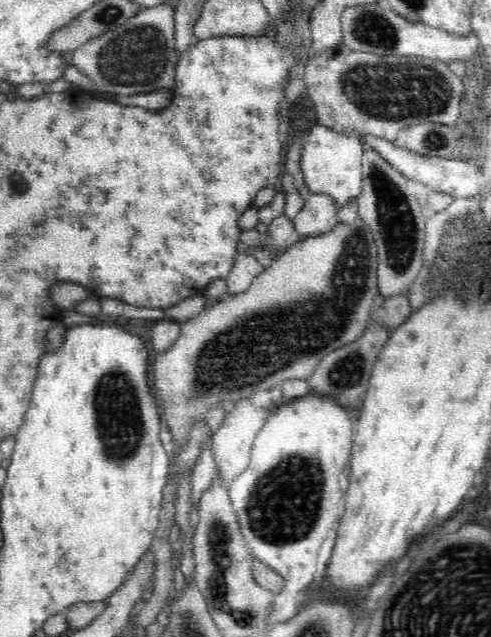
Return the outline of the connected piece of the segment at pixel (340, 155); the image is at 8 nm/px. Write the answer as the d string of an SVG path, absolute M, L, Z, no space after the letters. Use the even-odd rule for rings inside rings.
M320 124L311 127L303 153L301 167L307 188L312 194L325 193L343 207L351 197L360 197L362 189L362 140L337 133Z

